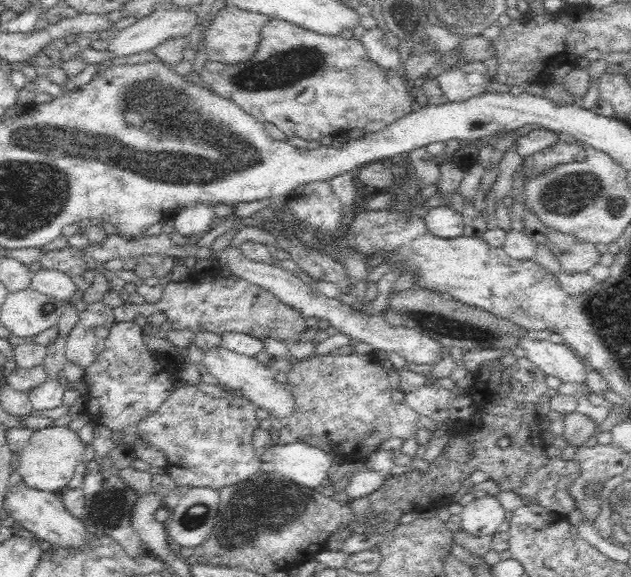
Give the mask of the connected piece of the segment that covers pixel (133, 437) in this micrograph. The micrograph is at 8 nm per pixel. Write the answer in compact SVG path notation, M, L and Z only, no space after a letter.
M135 322L116 323L115 327L111 329L111 335L106 341L105 351L98 357L98 359L86 369L85 382L87 389L87 399L85 399L85 406L87 406L87 413L91 415L91 421L95 421L97 426L105 426L112 430L112 442L114 447L121 447L127 453L133 453L134 459L141 459L151 468L162 469L166 468L166 459L163 453L153 448L147 448L143 444L143 440L137 438L137 425L147 415L154 413L167 399L171 393L175 391L175 387L169 383L169 377L178 375L181 367L175 364L175 360L169 356L163 355L159 361L155 361L154 353L149 351L143 343L142 327Z

